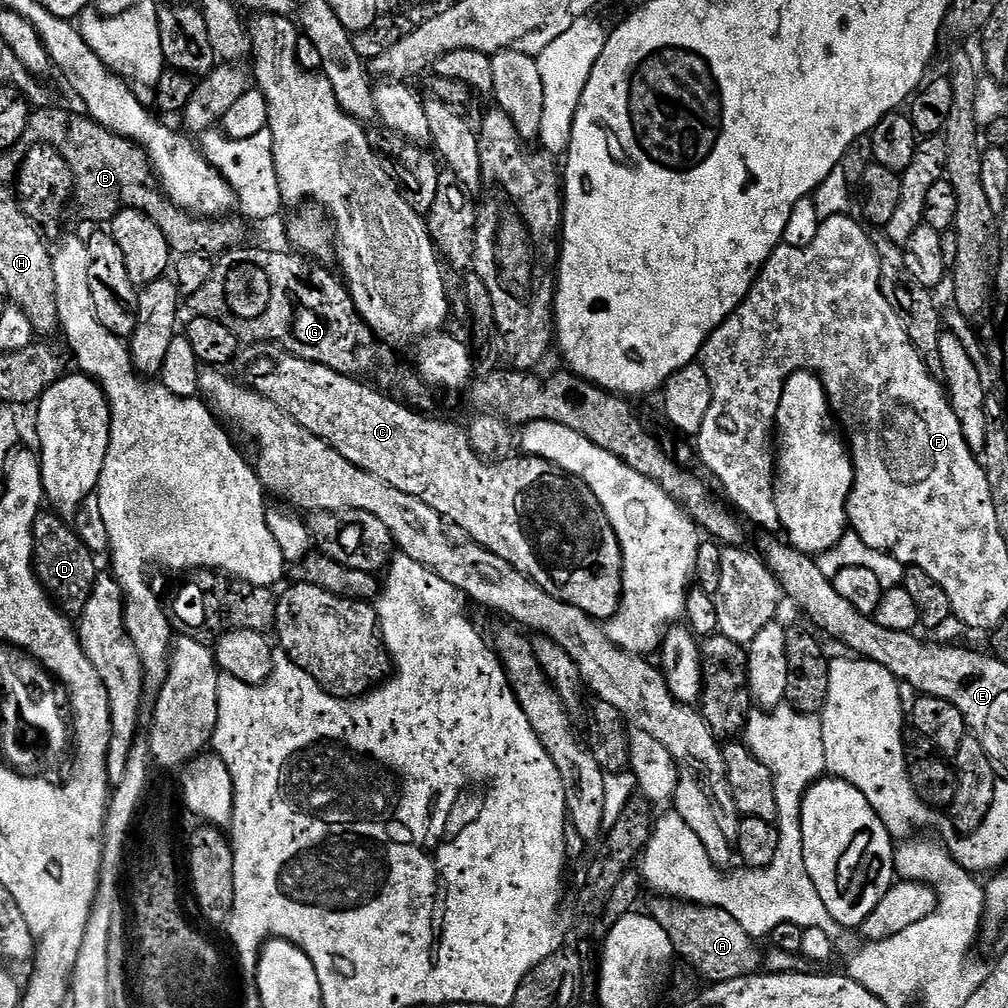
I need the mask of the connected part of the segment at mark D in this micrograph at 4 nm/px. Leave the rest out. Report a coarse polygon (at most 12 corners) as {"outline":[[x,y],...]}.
{"outline":[[41,511],[32,566],[60,611],[76,618],[97,557],[67,519]]}

